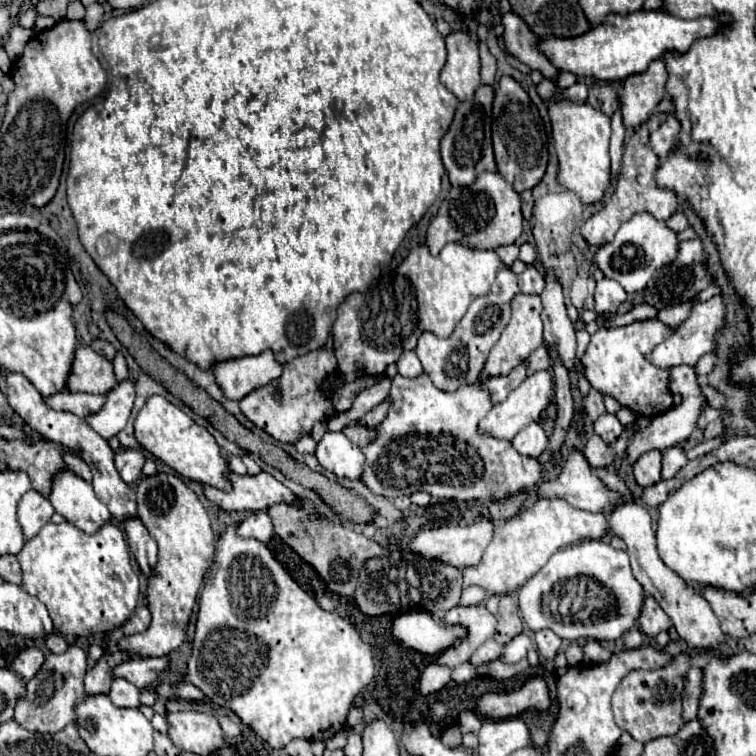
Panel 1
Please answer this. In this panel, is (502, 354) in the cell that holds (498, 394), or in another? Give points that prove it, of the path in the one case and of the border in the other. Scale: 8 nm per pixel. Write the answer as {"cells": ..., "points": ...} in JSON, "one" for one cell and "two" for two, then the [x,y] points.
{"cells":"two","points":[[483,376],[495,377],[508,374],[524,359],[528,359]]}

